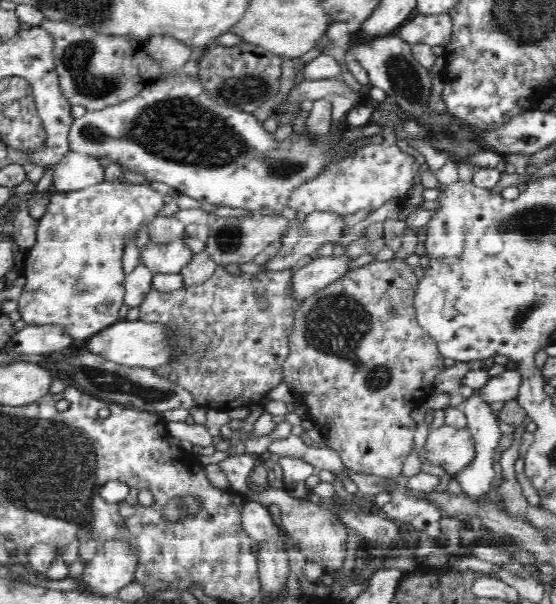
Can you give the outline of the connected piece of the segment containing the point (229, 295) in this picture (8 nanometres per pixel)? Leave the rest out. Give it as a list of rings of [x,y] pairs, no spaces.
[[[219,266],[208,280],[205,280],[200,284],[187,286],[172,292],[160,291],[154,288],[150,289],[144,295],[143,301],[139,304],[139,318],[147,321],[164,321],[164,323],[176,324],[180,328],[183,328],[183,326],[186,325],[186,328],[183,328],[183,336],[180,336],[178,341],[183,344],[183,348],[186,348],[186,352],[191,353],[191,355],[187,356],[187,359],[181,359],[179,364],[172,364],[172,367],[156,368],[154,371],[159,375],[178,383],[189,392],[192,392],[195,395],[196,400],[203,406],[206,406],[208,410],[214,409],[230,412],[240,406],[252,406],[256,402],[261,401],[264,396],[267,396],[271,389],[275,388],[280,383],[280,380],[282,380],[283,377],[283,364],[289,353],[289,338],[295,324],[295,312],[302,301],[301,298],[296,297],[294,288],[295,270],[298,270],[298,268],[289,266],[288,268],[277,271],[261,271],[257,274],[230,274],[230,272],[224,269],[224,266]]]

